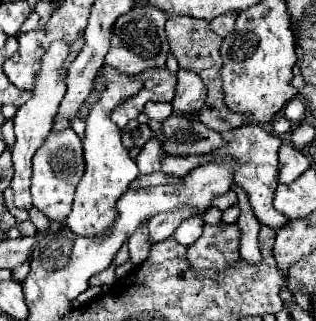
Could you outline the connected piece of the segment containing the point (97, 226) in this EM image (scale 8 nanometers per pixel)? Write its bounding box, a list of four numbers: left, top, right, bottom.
[67,67,141,237]

